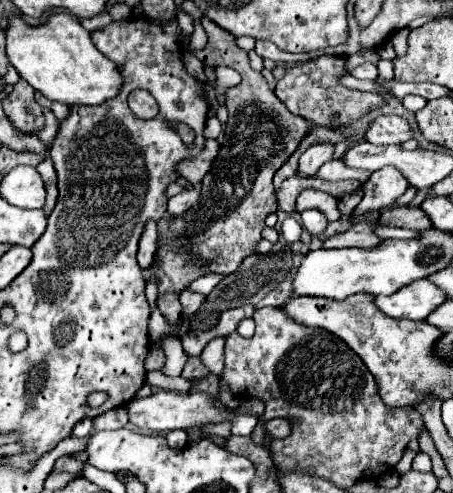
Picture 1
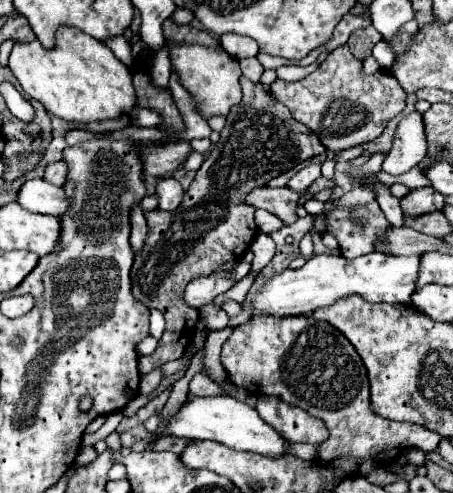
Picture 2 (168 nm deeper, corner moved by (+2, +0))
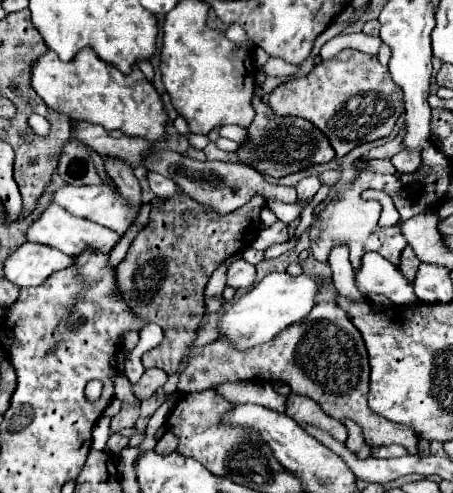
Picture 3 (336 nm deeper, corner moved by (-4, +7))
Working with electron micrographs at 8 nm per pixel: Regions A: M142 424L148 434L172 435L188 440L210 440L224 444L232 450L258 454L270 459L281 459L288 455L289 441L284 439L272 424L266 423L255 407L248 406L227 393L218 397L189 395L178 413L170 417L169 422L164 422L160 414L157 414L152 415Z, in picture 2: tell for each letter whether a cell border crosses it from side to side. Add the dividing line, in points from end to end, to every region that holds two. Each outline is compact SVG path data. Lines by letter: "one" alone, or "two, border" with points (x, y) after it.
A: one

